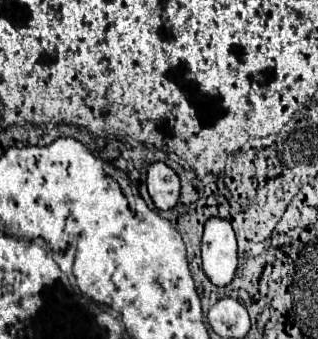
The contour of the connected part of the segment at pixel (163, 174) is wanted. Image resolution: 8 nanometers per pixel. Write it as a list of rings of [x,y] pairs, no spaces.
[[[153,163],[147,171],[147,189],[157,209],[171,209],[179,199],[179,177],[165,163]]]

